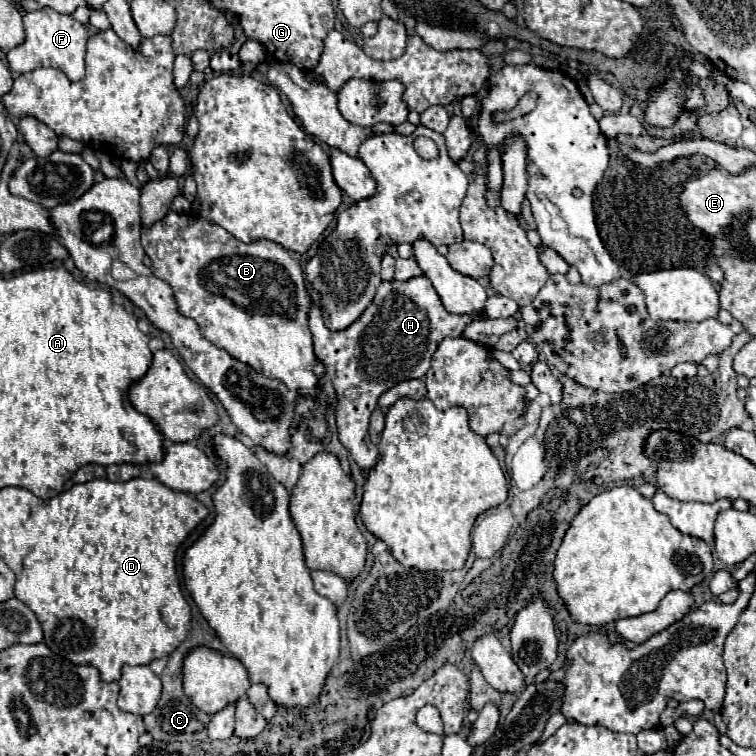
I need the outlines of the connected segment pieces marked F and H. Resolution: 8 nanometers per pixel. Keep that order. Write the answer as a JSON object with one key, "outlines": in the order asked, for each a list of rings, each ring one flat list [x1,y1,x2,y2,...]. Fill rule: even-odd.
{"outlines":[[[41,8,35,12,27,12,23,16,23,24,25,24,25,34,27,34,25,42,7,52,9,68,13,72,25,74,35,68,41,68,41,66,51,66,51,68,59,68,71,82,83,80,83,76,85,76,85,44,87,44,89,32,81,22,77,22,75,18,71,18,67,14,59,14,51,8]],[[415,276,405,282,381,282,373,302,359,320,347,330,333,334,325,328,321,312,315,310,315,304,311,302,309,330,313,334,315,356,325,364,337,394,335,424,339,440,363,472,367,472,379,456,377,446,369,440,369,418,377,408,379,396,403,380,423,378,441,340,445,336,461,336,467,324,481,318,485,318,485,312,467,318,447,312,433,284,425,276]]]}

